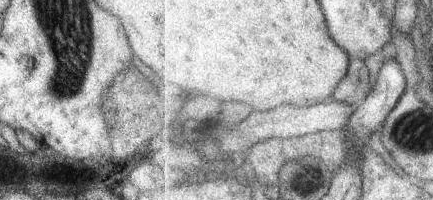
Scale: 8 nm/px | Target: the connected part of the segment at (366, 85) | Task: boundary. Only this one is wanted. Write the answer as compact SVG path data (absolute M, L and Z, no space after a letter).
M352 59L351 69L347 79L339 85L337 93L331 97L332 101L342 101L351 105L361 105L374 91L373 73L363 59Z

